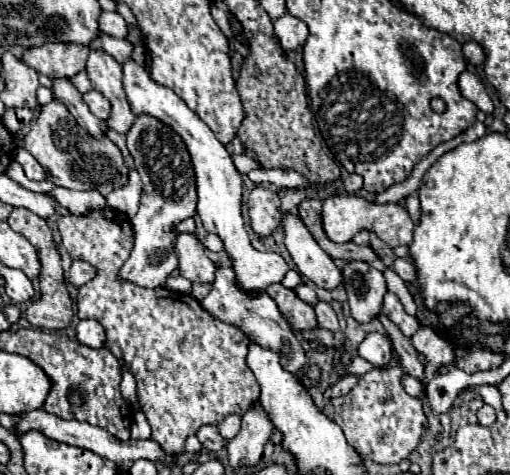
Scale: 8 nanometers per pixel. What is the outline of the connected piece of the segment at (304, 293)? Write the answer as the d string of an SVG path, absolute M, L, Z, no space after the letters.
M297 285L293 291L297 293L297 297L299 297L301 301L305 301L305 303L307 303L307 305L311 305L311 307L315 307L315 305L319 303L319 299L317 299L315 291L313 291L311 287L307 287L307 285Z

